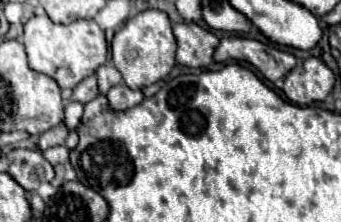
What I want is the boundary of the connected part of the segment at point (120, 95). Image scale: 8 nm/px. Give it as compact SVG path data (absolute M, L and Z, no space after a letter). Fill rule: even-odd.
M117 84L107 92L107 100L113 110L127 110L131 106L137 106L143 98L145 96L141 90L131 90L127 84Z

